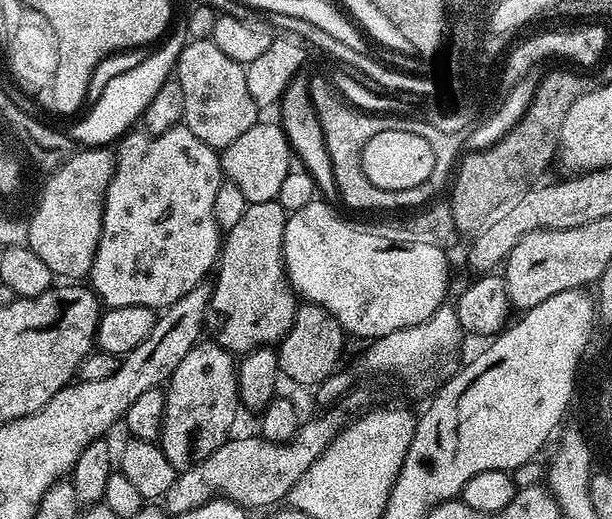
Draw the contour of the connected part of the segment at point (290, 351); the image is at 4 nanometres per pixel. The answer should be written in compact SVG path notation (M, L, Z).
M303 302L294 314L292 329L277 344L278 370L294 383L299 383L303 389L309 389L320 381L324 381L339 370L342 359L342 346L348 342L348 336L343 331L336 317L315 303Z

